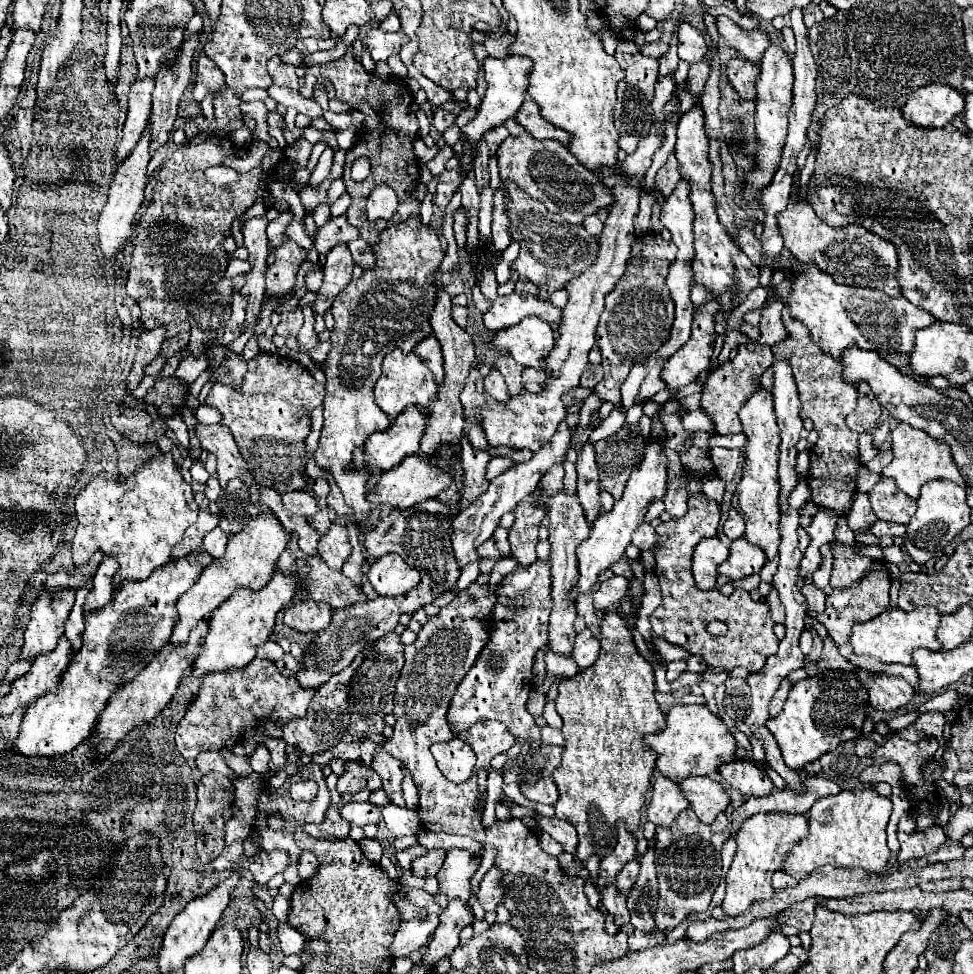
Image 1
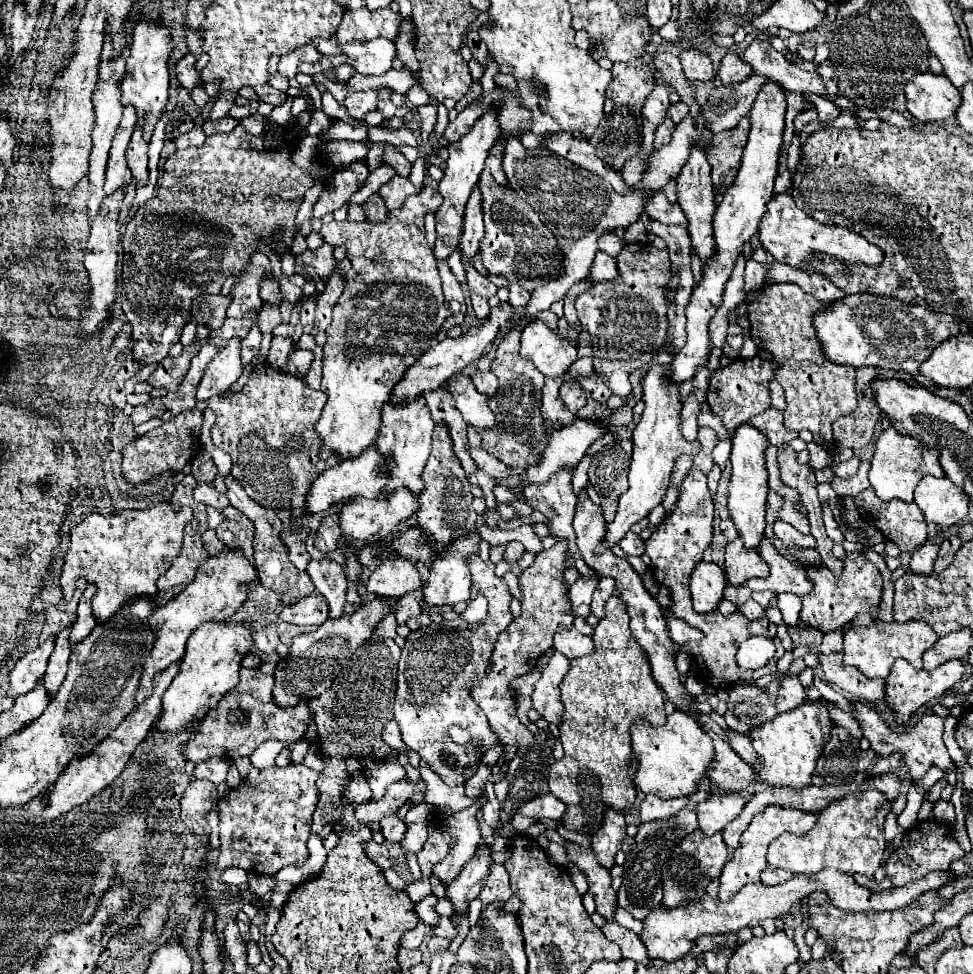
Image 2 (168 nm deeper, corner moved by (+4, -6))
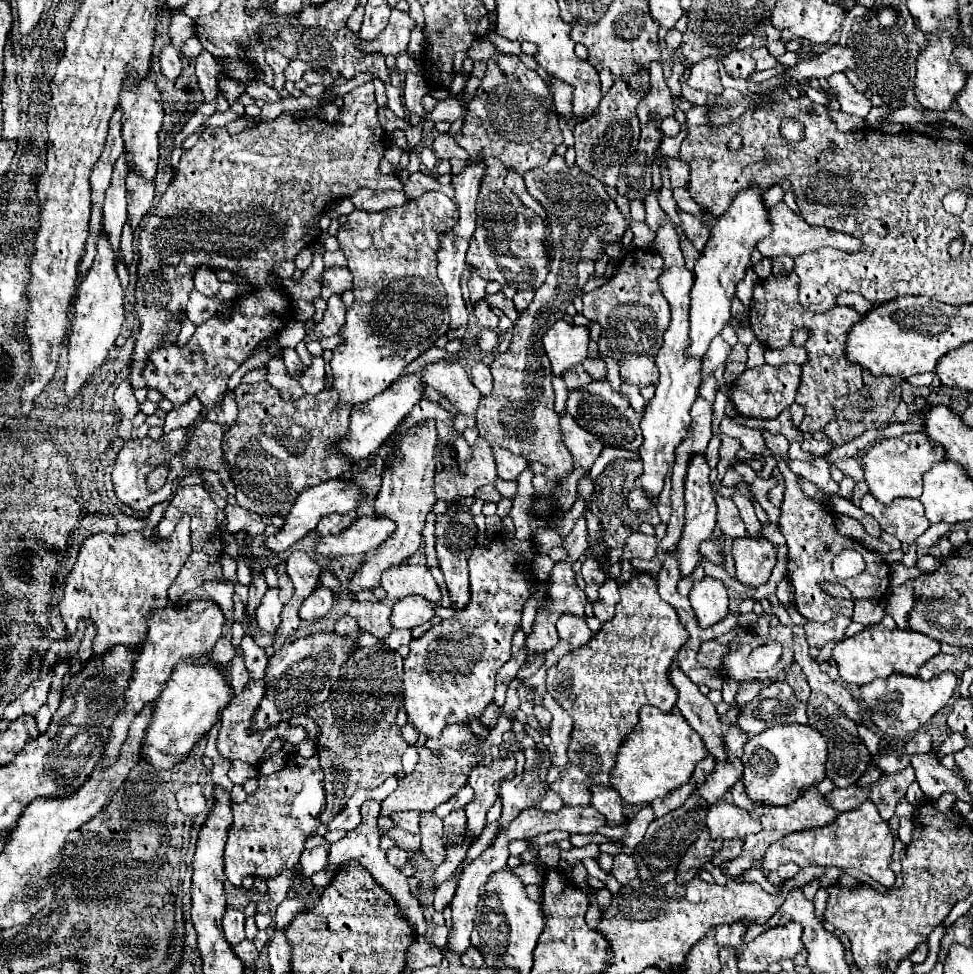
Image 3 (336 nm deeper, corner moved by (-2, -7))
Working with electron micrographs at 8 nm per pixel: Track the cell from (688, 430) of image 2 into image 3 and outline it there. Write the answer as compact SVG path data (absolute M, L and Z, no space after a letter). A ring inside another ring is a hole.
M717 335L717 337L711 341L711 347L709 347L709 351L705 353L705 357L703 357L701 377L705 379L705 377L713 375L713 373L717 371L717 367L725 365L729 353L731 353L731 345L729 345L721 335Z

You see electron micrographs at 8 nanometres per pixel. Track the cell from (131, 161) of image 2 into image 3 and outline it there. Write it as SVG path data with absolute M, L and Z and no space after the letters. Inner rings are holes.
M129 169L127 213L129 213L129 221L131 221L133 229L141 223L141 217L151 209L153 199L155 199L155 181L147 181L135 169Z

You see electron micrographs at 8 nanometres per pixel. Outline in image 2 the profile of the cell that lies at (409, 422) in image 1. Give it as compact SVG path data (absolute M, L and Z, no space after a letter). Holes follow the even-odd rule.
M369 446L355 460L343 460L335 468L321 472L321 476L317 476L317 480L309 488L309 496L305 500L305 512L317 514L317 512L327 510L333 504L339 504L339 502L355 498L355 496L365 496L365 498L381 496L381 488L387 484L385 468L387 468L385 458L381 458L381 454L373 446Z

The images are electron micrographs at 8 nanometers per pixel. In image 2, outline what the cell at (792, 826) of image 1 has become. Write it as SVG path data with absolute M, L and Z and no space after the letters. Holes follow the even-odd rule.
M771 806L765 808L765 812L757 814L751 824L747 826L747 830L741 834L741 846L733 852L733 858L725 864L725 868L721 870L719 876L719 898L721 900L729 900L735 892L739 892L747 882L759 882L759 874L763 872L763 868L767 866L765 860L765 852L771 840L775 840L777 836L785 834L785 832L793 832L797 836L805 834L809 828L813 828L817 820L817 812L809 814L809 812L801 812L801 810L791 810L791 808L781 808L781 806Z

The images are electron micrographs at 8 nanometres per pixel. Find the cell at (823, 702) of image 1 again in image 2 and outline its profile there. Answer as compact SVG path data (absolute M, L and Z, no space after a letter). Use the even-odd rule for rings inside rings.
M805 702L791 712L783 712L771 722L749 732L751 744L759 754L761 762L753 764L753 772L773 788L789 786L793 790L801 790L811 786L811 776L815 770L817 756L821 756L829 736L833 722L829 718L829 708L821 702Z

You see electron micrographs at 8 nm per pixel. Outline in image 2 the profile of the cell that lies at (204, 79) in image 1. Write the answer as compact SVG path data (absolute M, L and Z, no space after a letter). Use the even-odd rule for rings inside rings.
M185 54L183 58L179 58L175 62L175 74L177 74L179 84L185 86L191 92L195 88L197 80L199 80L199 74L195 70L195 56L193 54Z

